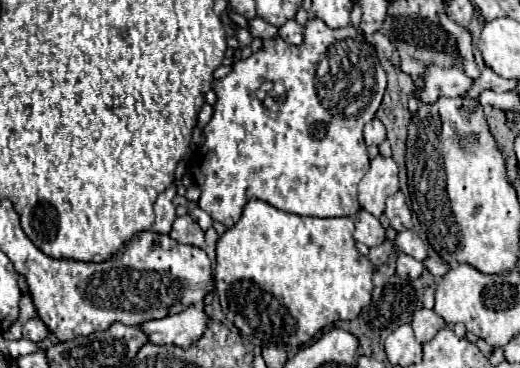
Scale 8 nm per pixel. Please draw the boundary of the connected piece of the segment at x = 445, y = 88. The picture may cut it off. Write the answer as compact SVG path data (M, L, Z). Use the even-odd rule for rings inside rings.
M428 64L422 80L424 88L414 86L414 98L422 104L434 104L440 96L462 96L472 84L462 66L440 68L436 64Z

